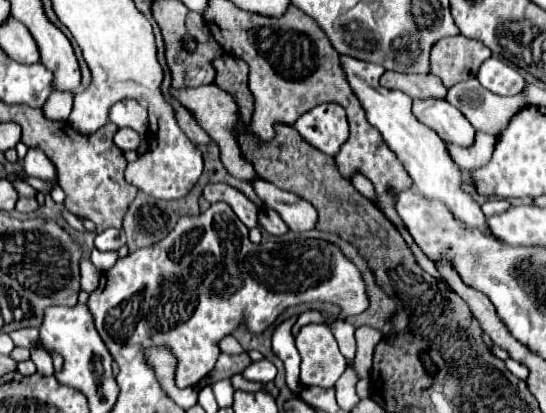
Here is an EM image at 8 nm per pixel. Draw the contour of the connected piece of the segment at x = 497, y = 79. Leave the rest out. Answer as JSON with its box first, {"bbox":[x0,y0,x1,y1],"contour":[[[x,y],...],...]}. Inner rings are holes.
{"bbox":[476,57,526,95],"contour":[[[496,57],[486,59],[480,65],[480,71],[476,77],[484,89],[496,95],[518,95],[526,87],[524,77],[514,67],[506,65]]]}

